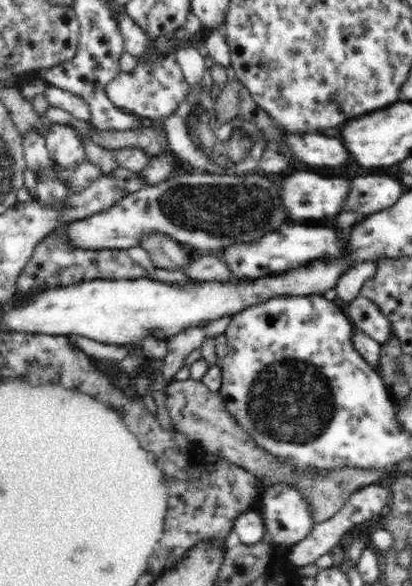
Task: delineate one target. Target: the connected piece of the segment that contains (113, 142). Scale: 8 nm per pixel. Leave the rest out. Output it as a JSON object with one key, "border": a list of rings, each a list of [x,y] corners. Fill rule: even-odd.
{"border":[[[89,124],[88,136],[97,145],[107,149],[139,148],[152,157],[167,151],[168,147],[164,134],[153,128],[139,127],[133,131],[95,131]]]}

